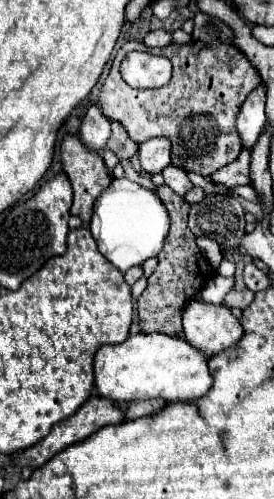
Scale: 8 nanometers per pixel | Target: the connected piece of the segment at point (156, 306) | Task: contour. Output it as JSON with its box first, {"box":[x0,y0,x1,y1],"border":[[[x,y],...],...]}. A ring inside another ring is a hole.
{"box":[138,184,216,336],"border":[[[166,184],[158,186],[156,194],[166,204],[172,224],[170,224],[166,244],[162,252],[158,254],[160,264],[154,270],[154,274],[148,278],[148,286],[138,300],[138,320],[140,320],[138,324],[144,334],[162,332],[168,336],[180,336],[182,334],[182,310],[216,276],[216,270],[208,264],[206,256],[202,256],[196,244],[196,236],[188,230],[188,214],[192,206],[186,204],[182,196],[174,194],[172,188],[168,188]]]}

